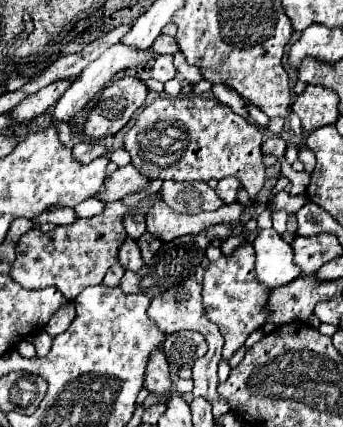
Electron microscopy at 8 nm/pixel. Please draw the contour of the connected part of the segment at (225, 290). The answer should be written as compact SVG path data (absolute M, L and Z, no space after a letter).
M241 243L229 257L221 255L221 259L207 265L203 275L203 307L207 311L207 317L219 327L225 339L223 359L231 359L231 355L245 343L249 333L265 325L265 319L269 317L269 293L271 289L263 287L263 283L257 283L257 277L253 275L251 243Z

